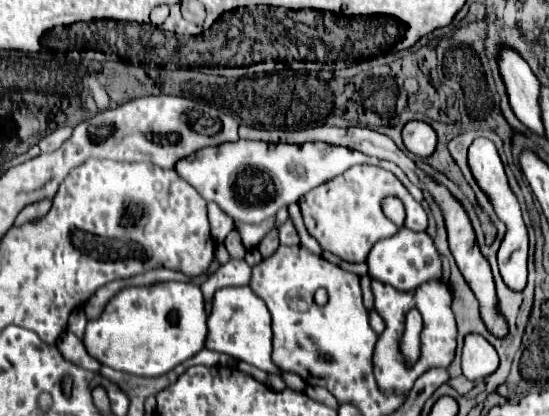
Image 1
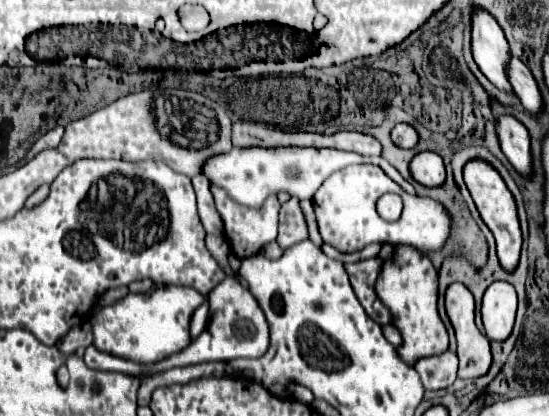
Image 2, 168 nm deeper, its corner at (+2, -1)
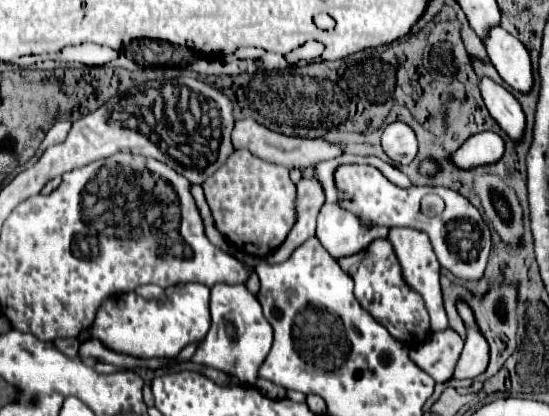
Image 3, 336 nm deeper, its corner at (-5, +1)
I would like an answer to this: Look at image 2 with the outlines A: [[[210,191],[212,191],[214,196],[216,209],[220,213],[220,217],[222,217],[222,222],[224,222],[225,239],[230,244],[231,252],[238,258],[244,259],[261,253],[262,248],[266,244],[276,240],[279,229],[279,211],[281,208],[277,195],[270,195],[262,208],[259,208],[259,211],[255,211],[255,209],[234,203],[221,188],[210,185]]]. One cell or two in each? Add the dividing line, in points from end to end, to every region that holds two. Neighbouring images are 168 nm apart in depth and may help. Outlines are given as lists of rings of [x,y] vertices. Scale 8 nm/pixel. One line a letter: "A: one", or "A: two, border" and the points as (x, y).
A: one

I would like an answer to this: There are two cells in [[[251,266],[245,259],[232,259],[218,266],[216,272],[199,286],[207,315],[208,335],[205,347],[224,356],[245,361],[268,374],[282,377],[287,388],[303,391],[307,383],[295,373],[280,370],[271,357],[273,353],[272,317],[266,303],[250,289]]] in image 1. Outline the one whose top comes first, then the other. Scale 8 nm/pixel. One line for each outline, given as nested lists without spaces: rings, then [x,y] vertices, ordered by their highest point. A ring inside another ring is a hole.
[[[231,258],[225,265],[218,266],[216,272],[199,286],[203,293],[206,315],[211,314],[213,297],[216,291],[219,291],[222,287],[249,285],[250,276],[251,266],[245,259]]]
[[[249,285],[222,287],[213,297],[211,314],[207,316],[208,335],[205,347],[224,356],[245,361],[268,374],[282,377],[287,388],[303,391],[307,383],[295,373],[280,370],[271,357],[273,353],[272,317],[266,303],[260,299]]]

